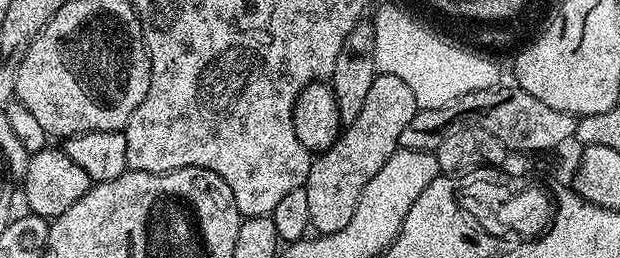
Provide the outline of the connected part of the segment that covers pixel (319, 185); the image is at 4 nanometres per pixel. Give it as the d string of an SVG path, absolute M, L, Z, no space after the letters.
M376 74L361 114L340 130L332 147L312 158L305 186L309 193L309 221L318 234L337 233L337 229L345 229L345 225L349 225L353 213L357 213L361 189L377 177L381 165L385 165L385 161L399 150L401 133L405 125L413 121L418 110L409 85L405 85L401 77Z

